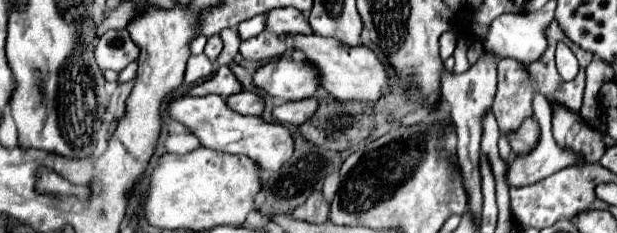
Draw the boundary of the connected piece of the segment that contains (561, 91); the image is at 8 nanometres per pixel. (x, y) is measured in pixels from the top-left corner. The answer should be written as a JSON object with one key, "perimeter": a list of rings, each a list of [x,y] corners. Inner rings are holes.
{"perimeter":[[[555,18],[545,28],[545,36],[547,36],[547,50],[541,54],[539,60],[535,60],[531,64],[523,64],[523,62],[511,60],[511,58],[505,58],[505,60],[497,62],[499,86],[497,86],[497,96],[494,98],[491,109],[493,114],[495,114],[495,118],[497,118],[499,130],[503,134],[517,130],[525,118],[533,118],[531,102],[533,102],[533,94],[535,92],[545,94],[545,98],[549,102],[565,106],[567,110],[579,112],[579,108],[581,108],[583,88],[585,88],[585,68],[589,66],[593,54],[589,54],[589,50],[581,50],[577,44],[573,44],[571,38],[565,36],[565,32],[561,30],[561,26],[559,26],[559,22]],[[557,40],[565,42],[571,48],[571,52],[577,56],[577,60],[579,60],[579,74],[571,82],[563,82],[561,76],[559,76],[559,72],[557,72],[557,68],[555,68],[555,46],[557,46]]]}

